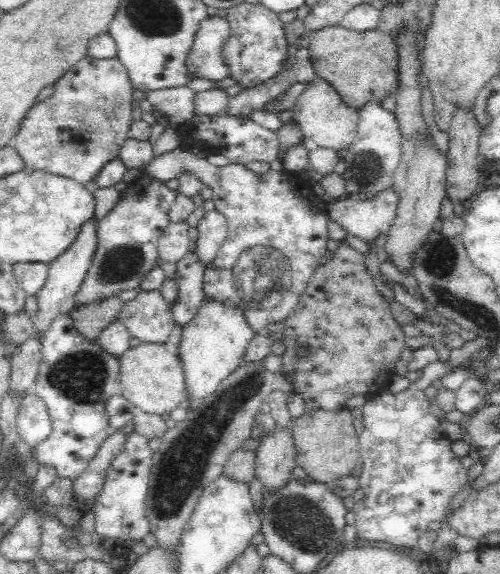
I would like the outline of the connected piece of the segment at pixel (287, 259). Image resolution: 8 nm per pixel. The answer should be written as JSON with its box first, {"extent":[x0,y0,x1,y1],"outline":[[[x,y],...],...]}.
{"extent":[142,147,330,334],"outline":[[[180,147],[153,157],[142,171],[163,182],[183,173],[194,175],[202,185],[211,189],[214,209],[224,215],[227,233],[217,257],[204,269],[203,289],[208,299],[237,306],[256,334],[269,323],[277,323],[291,315],[305,293],[311,275],[324,262],[327,240],[330,238],[327,234],[327,203],[315,194],[308,180],[293,172],[271,169],[259,174],[249,170],[246,165],[231,162],[217,167],[211,165],[206,157],[189,150],[184,152]]]}

